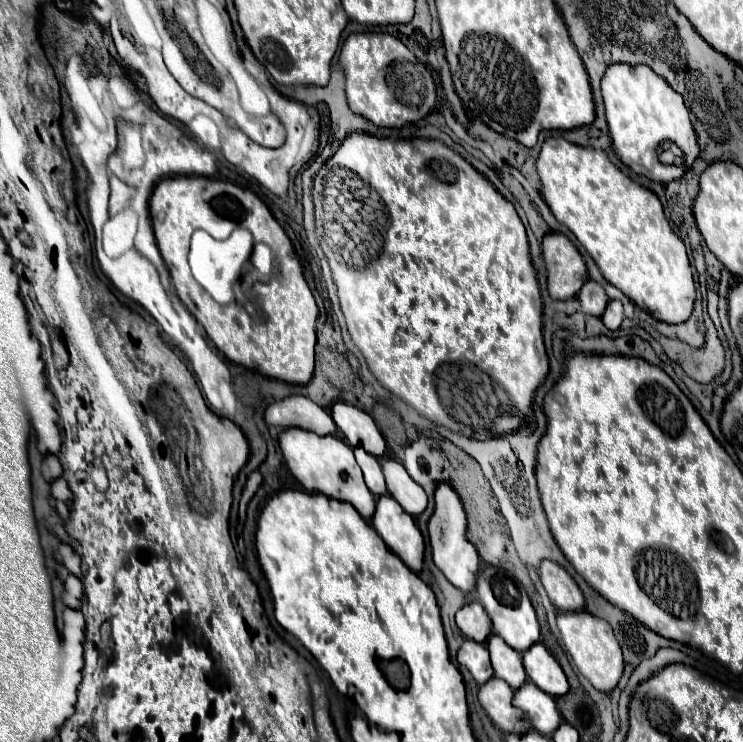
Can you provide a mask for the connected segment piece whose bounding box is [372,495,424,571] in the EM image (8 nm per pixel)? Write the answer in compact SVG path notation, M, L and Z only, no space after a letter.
M390 495L378 497L372 525L384 539L384 543L406 563L406 567L410 567L412 571L422 569L424 557L422 533L418 531L414 517L402 511L394 497Z

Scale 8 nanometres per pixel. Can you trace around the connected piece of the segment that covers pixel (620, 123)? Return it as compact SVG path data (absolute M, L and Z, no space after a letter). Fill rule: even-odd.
M618 63L606 69L602 77L602 97L606 107L606 121L610 139L620 161L636 175L644 175L656 183L670 183L684 175L698 157L698 141L690 123L690 111L670 85L646 65ZM664 143L676 145L676 163L666 165L660 161L658 147Z

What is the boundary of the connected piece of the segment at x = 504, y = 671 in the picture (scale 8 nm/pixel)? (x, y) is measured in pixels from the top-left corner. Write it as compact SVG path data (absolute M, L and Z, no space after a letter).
M490 635L486 641L486 647L490 651L494 675L504 679L508 685L512 685L512 689L518 689L526 681L522 655L514 651L510 645L506 645L498 635Z

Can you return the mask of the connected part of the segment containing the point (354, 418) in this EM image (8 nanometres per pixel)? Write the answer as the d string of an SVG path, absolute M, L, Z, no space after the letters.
M336 401L330 415L352 447L364 447L376 457L386 455L386 441L368 413L344 401Z

